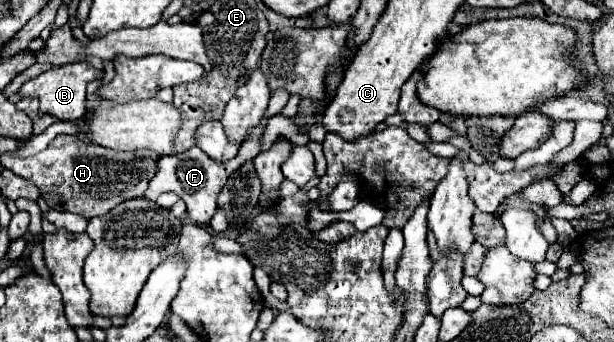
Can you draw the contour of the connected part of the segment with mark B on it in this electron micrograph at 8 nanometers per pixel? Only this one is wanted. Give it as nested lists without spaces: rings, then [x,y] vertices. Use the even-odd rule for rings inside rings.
[[[72,62],[60,68],[52,68],[42,72],[40,76],[22,84],[22,96],[38,96],[40,98],[40,114],[52,114],[60,120],[80,120],[86,114],[86,86],[94,80],[100,80],[104,70],[92,68],[88,62]]]

